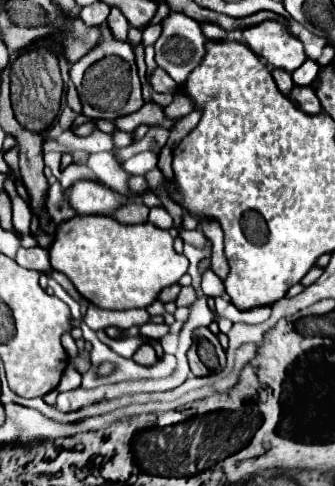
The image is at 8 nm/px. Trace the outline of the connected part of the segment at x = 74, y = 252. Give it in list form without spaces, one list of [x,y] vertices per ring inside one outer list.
[[[76,215],[62,221],[50,247],[50,263],[100,309],[148,307],[164,287],[178,283],[188,271],[188,259],[174,251],[172,235],[166,229],[152,223],[124,225],[108,215]]]

